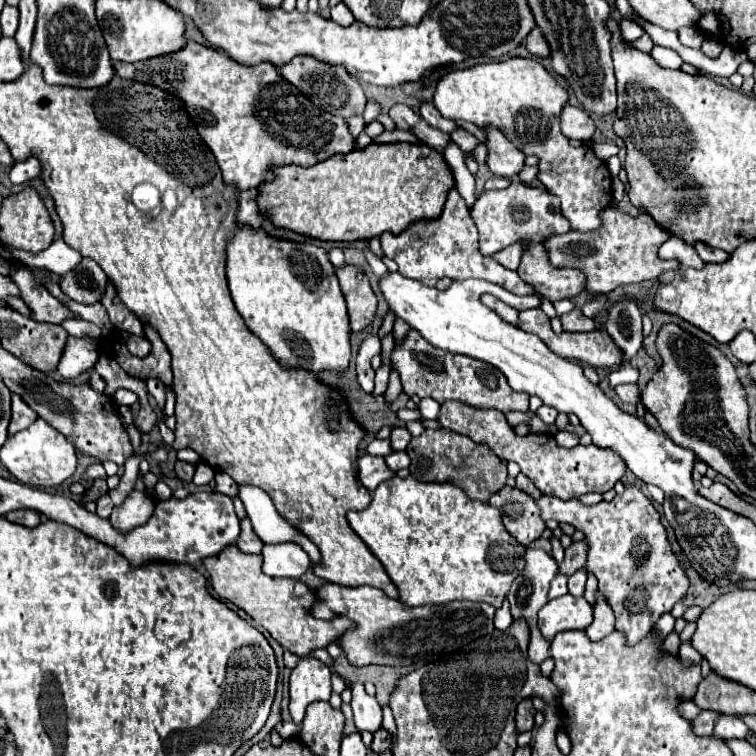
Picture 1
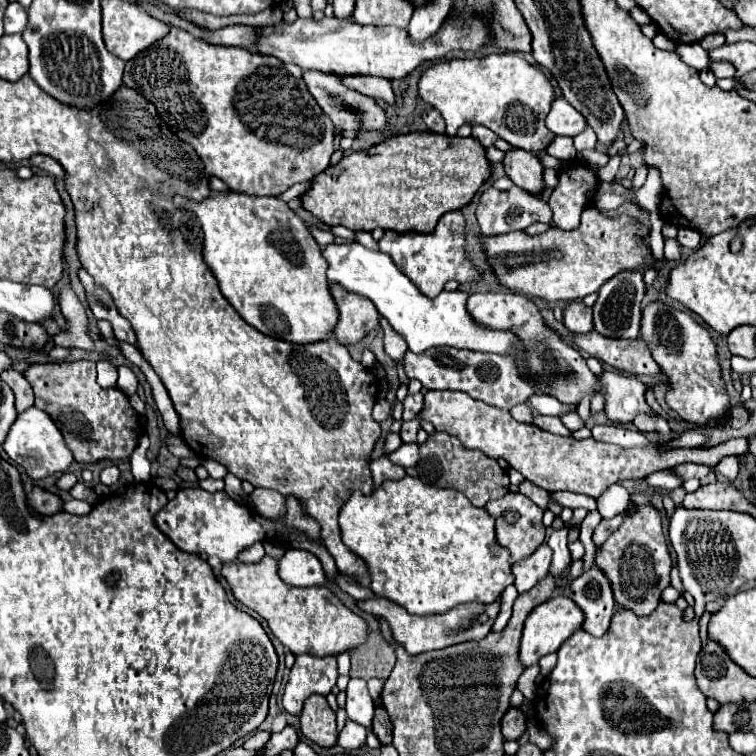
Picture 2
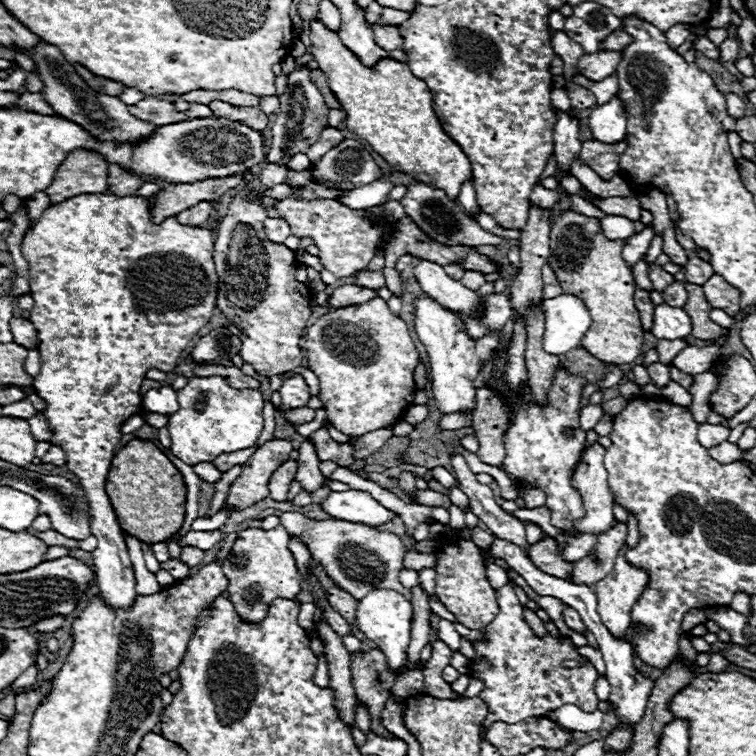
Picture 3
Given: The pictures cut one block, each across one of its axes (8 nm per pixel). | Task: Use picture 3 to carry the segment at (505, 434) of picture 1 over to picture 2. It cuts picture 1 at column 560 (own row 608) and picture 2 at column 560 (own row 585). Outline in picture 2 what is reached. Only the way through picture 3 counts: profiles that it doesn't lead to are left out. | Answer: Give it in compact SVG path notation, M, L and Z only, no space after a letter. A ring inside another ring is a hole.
M428 390L424 394L424 408L414 420L408 420L402 424L400 438L404 442L416 442L416 432L424 420L432 422L436 430L448 432L450 436L458 438L466 448L476 448L494 460L504 458L526 480L530 480L532 484L548 492L570 490L570 492L588 494L592 498L598 498L610 484L616 484L626 478L644 478L646 474L658 472L658 470L682 464L682 462L716 466L728 454L740 456L748 452L746 438L734 438L712 448L694 448L694 450L690 448L660 450L662 446L622 448L622 446L598 442L594 438L588 438L588 440L564 438L564 436L556 436L552 432L540 430L534 424L522 424L514 420L508 410L492 408L456 390Z

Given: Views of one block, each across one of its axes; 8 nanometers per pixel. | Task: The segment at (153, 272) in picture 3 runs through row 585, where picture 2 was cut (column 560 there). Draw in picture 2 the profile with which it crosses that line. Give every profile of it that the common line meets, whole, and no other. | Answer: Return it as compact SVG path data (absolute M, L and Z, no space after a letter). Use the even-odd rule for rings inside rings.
M556 98L552 102L552 108L546 116L546 128L554 134L562 134L562 136L576 136L584 130L586 120L584 116L572 108L564 98Z

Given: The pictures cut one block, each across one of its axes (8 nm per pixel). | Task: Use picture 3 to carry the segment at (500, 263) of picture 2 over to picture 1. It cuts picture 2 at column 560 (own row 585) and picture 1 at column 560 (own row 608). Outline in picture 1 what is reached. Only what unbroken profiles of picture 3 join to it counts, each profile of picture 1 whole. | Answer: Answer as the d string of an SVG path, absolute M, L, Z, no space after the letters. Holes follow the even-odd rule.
M606 208L602 212L602 228L594 232L556 234L546 242L552 266L560 268L580 268L586 274L586 290L596 294L608 294L618 286L636 284L644 280L658 278L664 270L678 270L678 260L658 258L658 248L670 238L648 214L630 216L616 208Z

